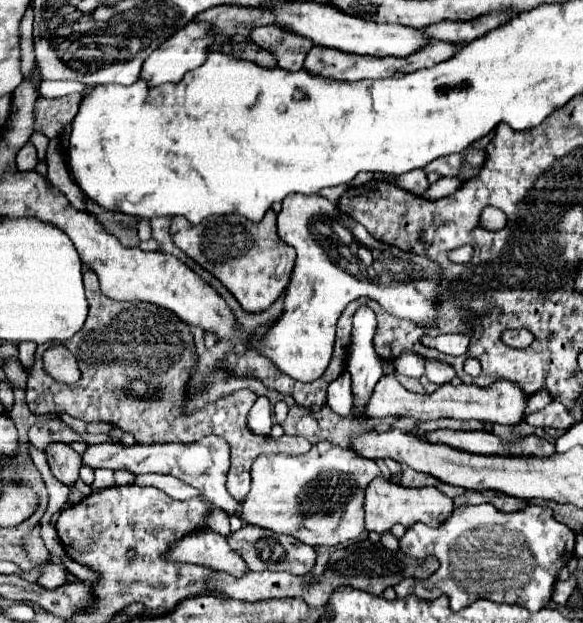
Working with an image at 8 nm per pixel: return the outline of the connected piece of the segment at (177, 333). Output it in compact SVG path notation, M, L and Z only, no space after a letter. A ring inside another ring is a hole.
M88 270L84 274L86 300L90 304L88 318L84 328L72 338L66 340L64 346L76 356L80 366L80 380L72 386L56 382L48 378L42 370L42 354L50 344L40 344L36 350L34 364L26 372L26 400L34 414L70 414L74 418L82 418L86 422L110 422L122 428L124 432L132 432L138 444L164 444L164 442L196 442L208 434L222 436L232 450L232 472L228 472L228 492L232 498L242 500L248 494L250 466L260 454L306 454L312 444L304 436L280 436L274 440L272 436L256 436L248 424L246 416L252 404L256 402L256 394L250 390L238 390L236 394L222 398L232 400L234 406L226 406L222 402L210 402L208 406L186 414L186 394L192 372L198 368L196 346L192 340L192 332L186 324L176 320L172 312L156 308L148 302L116 302L100 292L98 276ZM134 380L142 380L150 386L156 386L156 394L150 400L128 394L128 384Z

